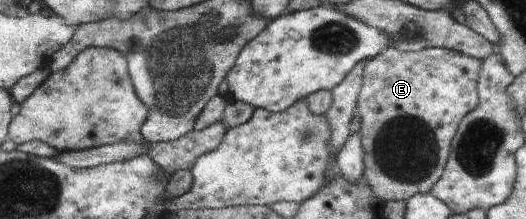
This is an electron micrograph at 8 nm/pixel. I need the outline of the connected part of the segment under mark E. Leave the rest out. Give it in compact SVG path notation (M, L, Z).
M393 46L367 60L365 63L362 91L358 95L359 117L364 149L363 177L371 186L377 199L401 200L426 194L443 175L449 145L455 137L459 122L479 104L477 91L481 77L482 61L447 48L425 48L418 52L403 52Z

